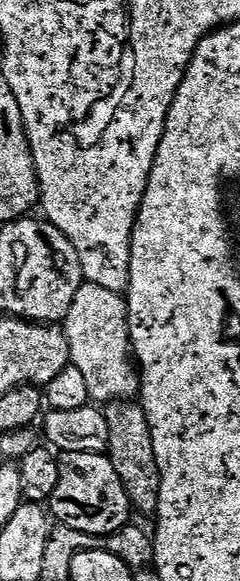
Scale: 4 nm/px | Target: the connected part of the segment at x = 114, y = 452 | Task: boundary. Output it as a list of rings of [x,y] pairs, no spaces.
[[[116,401],[102,408],[103,416],[109,421],[109,445],[106,454],[109,456],[113,469],[117,469],[117,477],[127,490],[132,508],[148,517],[154,516],[159,510],[159,466],[153,453],[153,437],[147,414],[142,406],[135,401]]]

